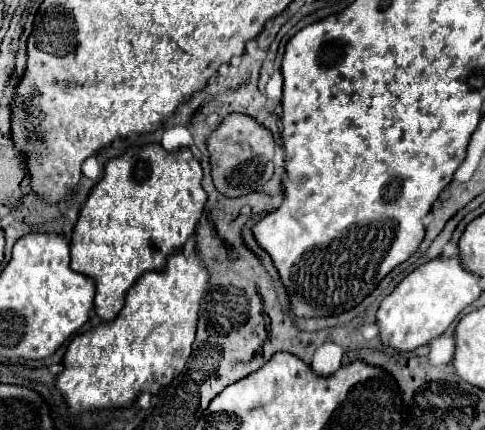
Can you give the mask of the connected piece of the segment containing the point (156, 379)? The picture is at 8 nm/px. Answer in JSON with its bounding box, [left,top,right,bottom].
[56,249,210,413]

